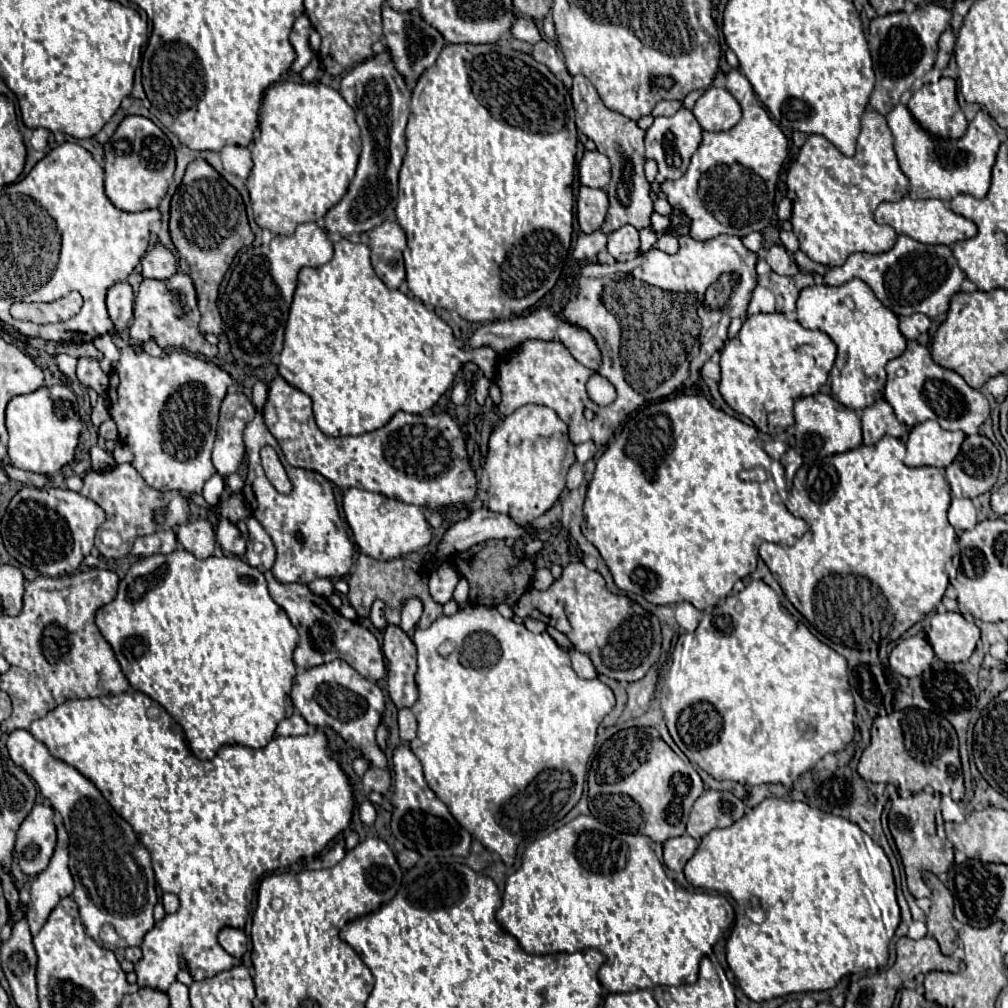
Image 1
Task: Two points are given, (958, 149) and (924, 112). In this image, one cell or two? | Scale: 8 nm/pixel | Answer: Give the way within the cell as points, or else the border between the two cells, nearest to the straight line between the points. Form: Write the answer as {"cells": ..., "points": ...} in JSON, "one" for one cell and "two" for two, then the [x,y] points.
{"cells":"two","points":[[905,102],[916,124],[919,124],[920,128],[923,128],[935,139],[960,139],[965,136],[969,122]]}

